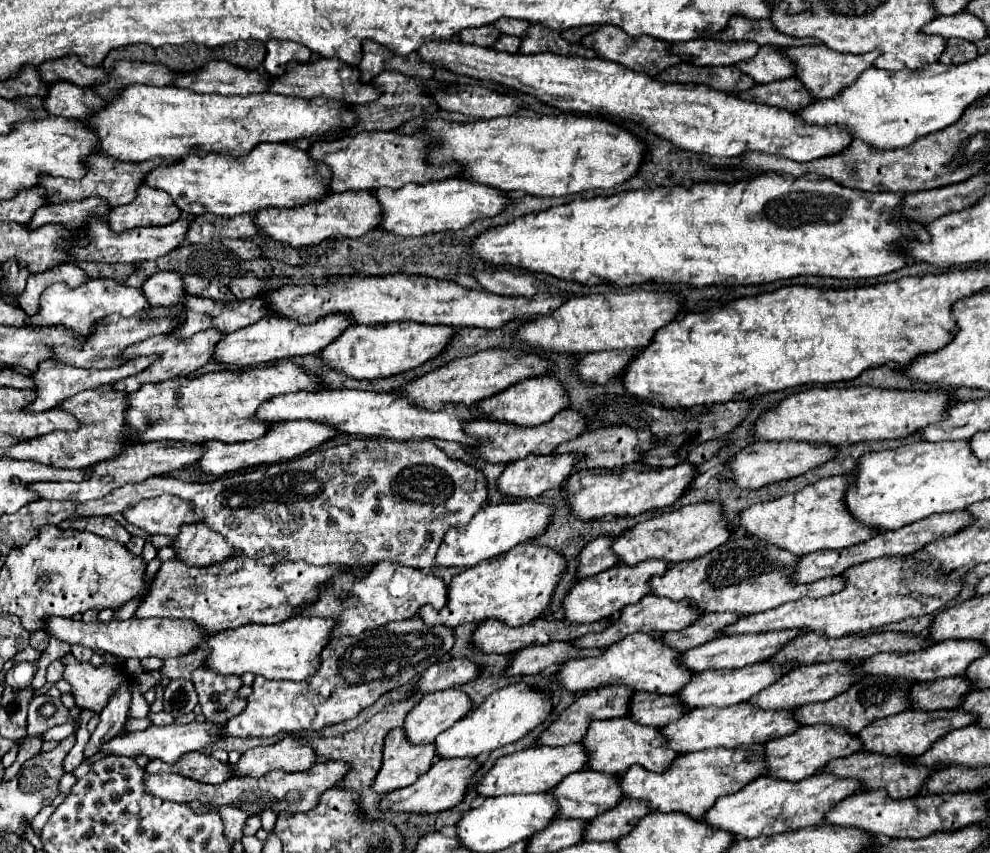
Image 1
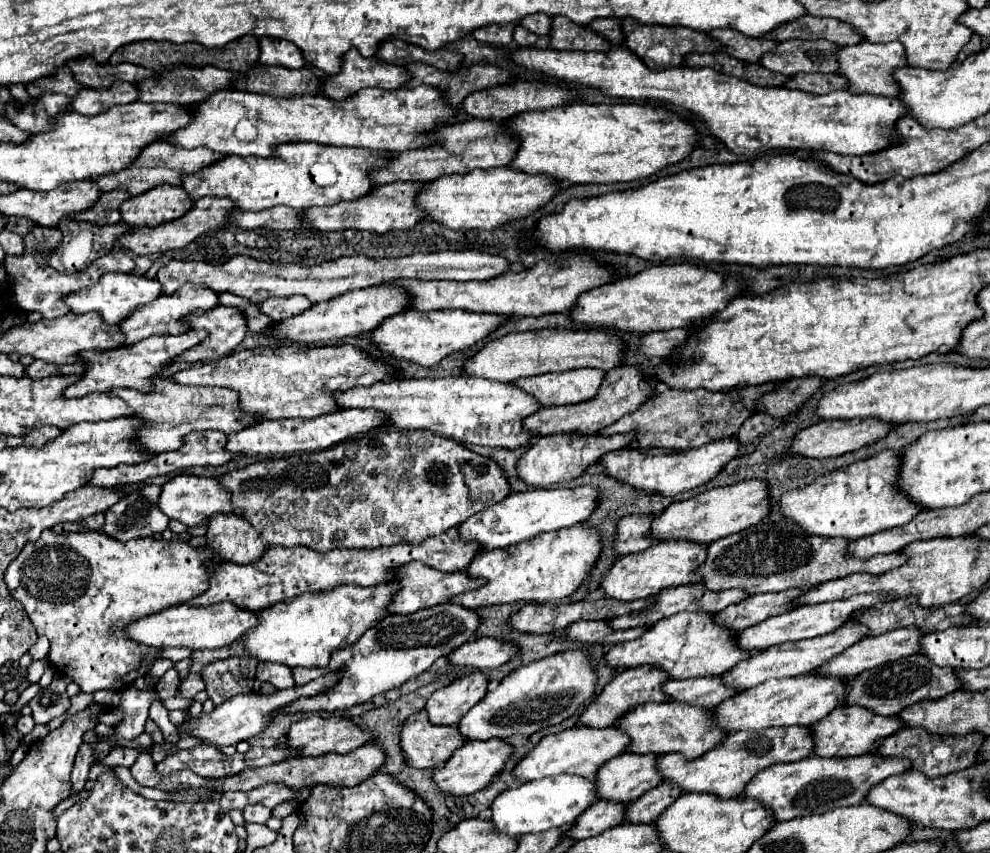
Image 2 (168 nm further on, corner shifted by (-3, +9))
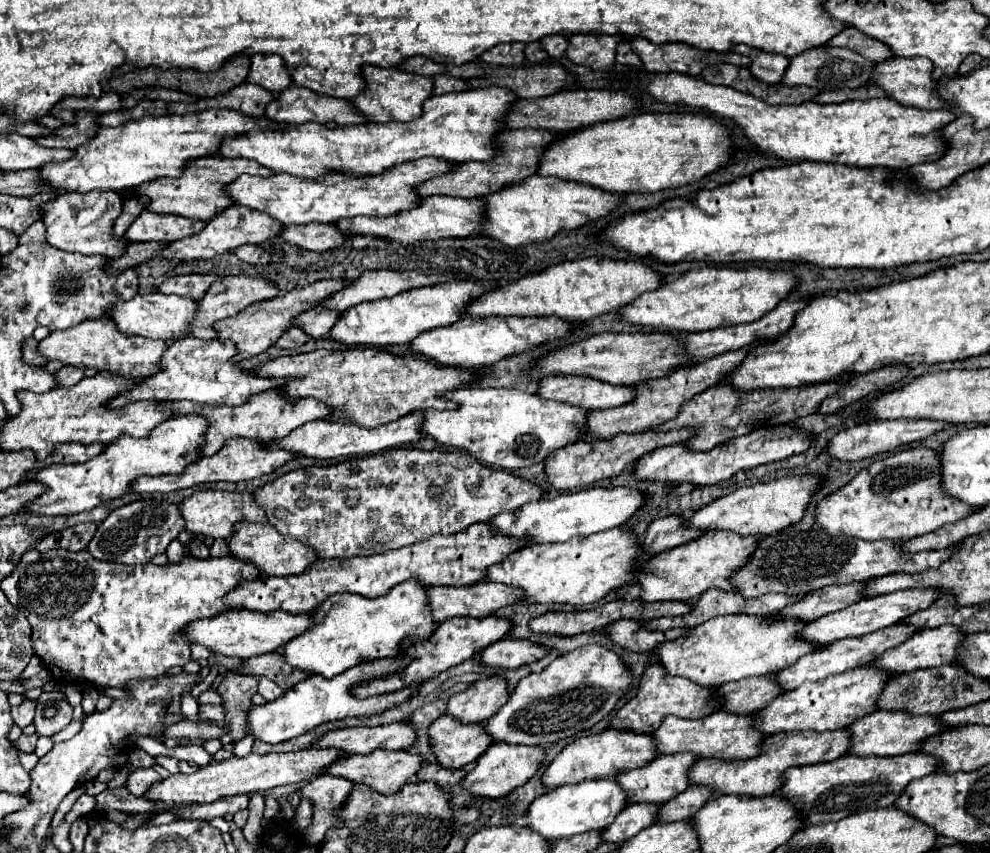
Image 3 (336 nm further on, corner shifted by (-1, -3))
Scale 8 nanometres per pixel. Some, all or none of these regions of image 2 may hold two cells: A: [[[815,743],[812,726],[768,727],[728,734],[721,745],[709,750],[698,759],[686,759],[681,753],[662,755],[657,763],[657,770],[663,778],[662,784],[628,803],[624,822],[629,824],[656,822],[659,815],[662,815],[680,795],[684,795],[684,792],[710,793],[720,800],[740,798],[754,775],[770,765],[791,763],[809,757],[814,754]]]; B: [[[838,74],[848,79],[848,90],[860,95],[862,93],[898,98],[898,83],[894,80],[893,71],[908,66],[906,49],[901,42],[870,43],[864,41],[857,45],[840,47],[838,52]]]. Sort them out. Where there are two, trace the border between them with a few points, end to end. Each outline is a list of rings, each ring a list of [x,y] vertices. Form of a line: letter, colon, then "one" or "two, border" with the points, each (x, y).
A: two, border (663, 781), (669, 781), (684, 791)
B: one

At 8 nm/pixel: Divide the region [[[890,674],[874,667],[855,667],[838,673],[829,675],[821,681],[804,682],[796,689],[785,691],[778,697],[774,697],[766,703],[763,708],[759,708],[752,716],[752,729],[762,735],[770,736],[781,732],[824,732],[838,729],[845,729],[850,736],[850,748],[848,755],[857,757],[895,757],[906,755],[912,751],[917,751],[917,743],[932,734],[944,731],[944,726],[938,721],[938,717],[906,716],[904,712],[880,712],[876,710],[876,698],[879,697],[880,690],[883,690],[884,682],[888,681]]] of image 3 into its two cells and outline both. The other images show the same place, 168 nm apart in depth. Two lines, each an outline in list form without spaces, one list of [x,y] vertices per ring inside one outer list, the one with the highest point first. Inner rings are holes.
[[[855,667],[829,675],[821,681],[804,682],[796,689],[785,691],[759,708],[752,716],[752,729],[770,736],[781,732],[824,732],[845,729],[860,717],[874,713],[876,698],[890,674],[874,667]]]
[[[875,710],[853,721],[851,725],[845,728],[850,736],[850,748],[848,755],[857,757],[895,757],[906,755],[912,751],[917,751],[917,743],[924,740],[932,734],[938,734],[944,731],[944,726],[938,721],[938,717],[906,716],[904,712],[880,712]]]

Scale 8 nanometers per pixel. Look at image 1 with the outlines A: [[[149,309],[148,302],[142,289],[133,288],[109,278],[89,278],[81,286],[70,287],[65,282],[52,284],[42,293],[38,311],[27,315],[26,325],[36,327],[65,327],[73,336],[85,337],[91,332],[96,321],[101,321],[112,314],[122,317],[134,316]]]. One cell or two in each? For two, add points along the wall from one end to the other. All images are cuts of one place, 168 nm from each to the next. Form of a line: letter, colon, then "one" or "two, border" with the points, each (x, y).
A: one

